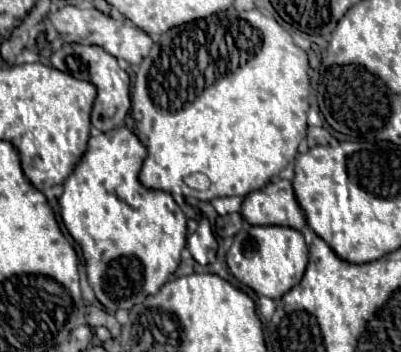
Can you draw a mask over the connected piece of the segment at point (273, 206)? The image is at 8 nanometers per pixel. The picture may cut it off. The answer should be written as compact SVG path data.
M290 180L270 182L262 190L248 194L242 206L242 216L250 224L258 226L278 224L294 230L302 230L306 226L306 216L294 196Z

